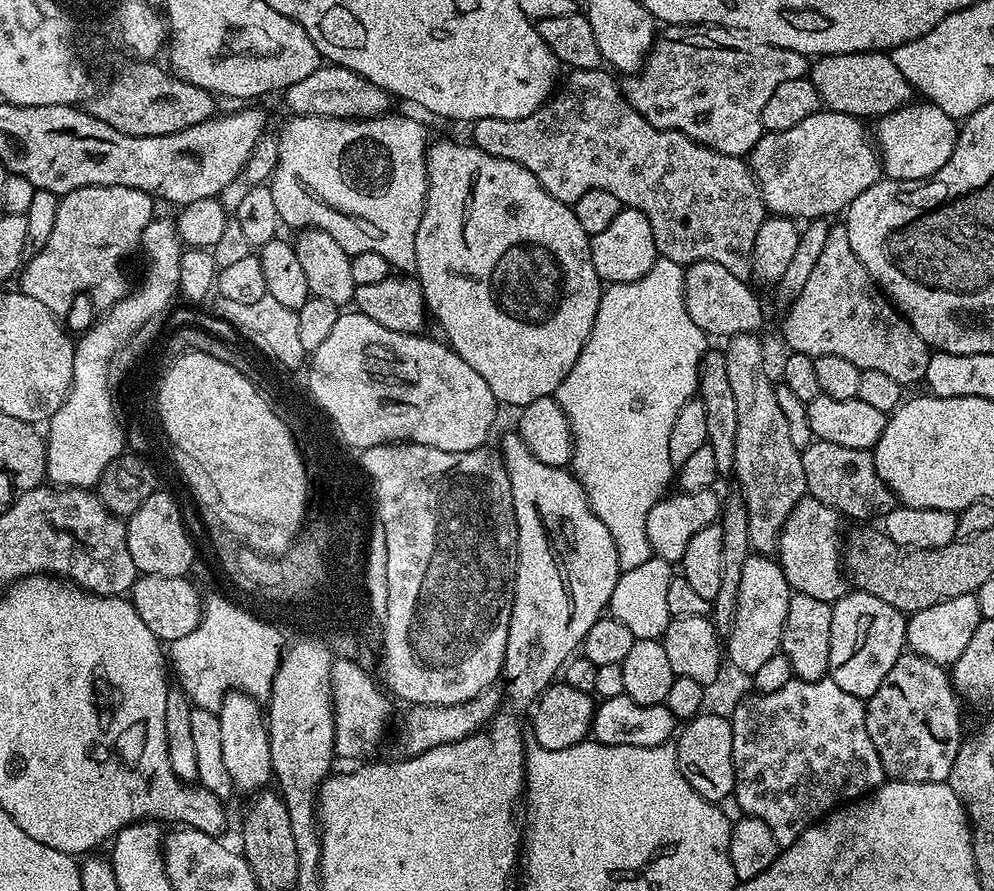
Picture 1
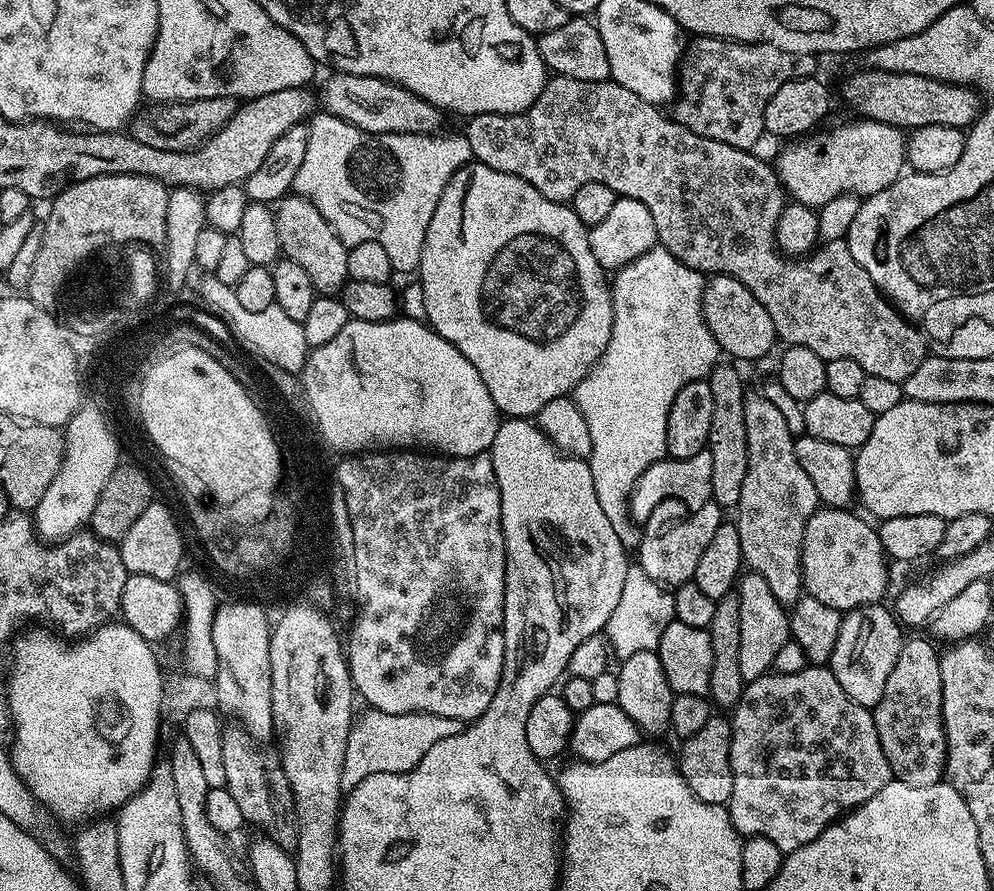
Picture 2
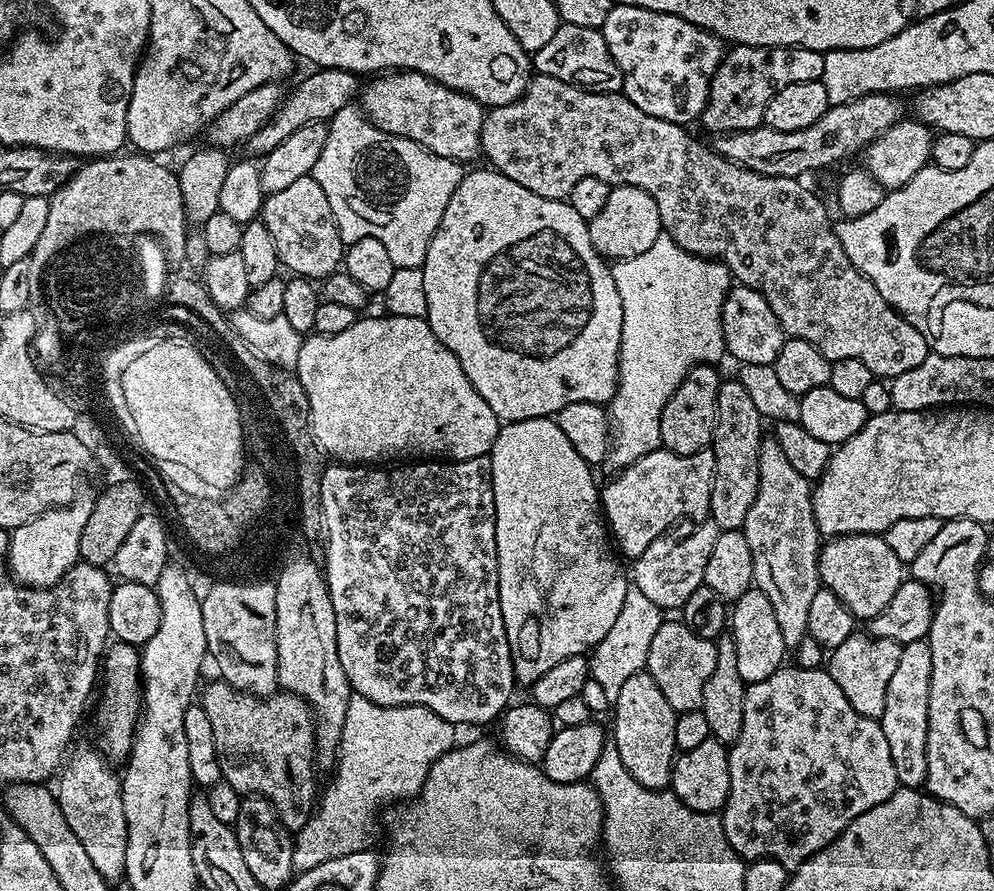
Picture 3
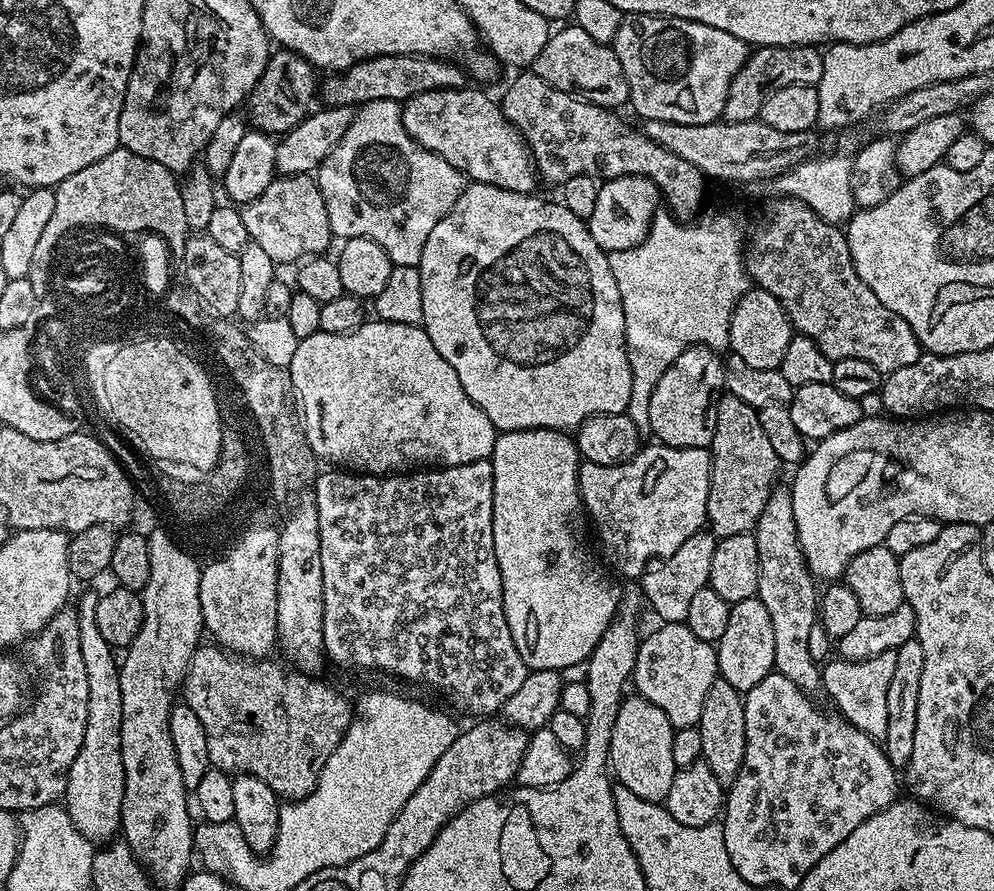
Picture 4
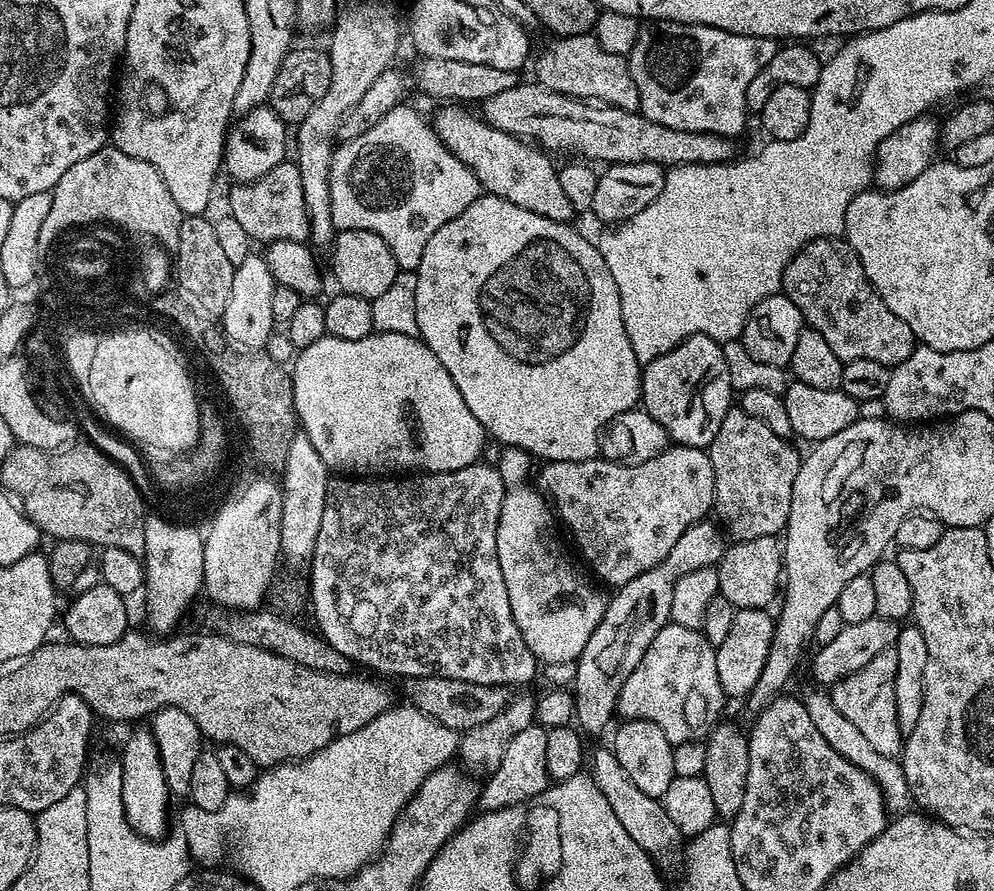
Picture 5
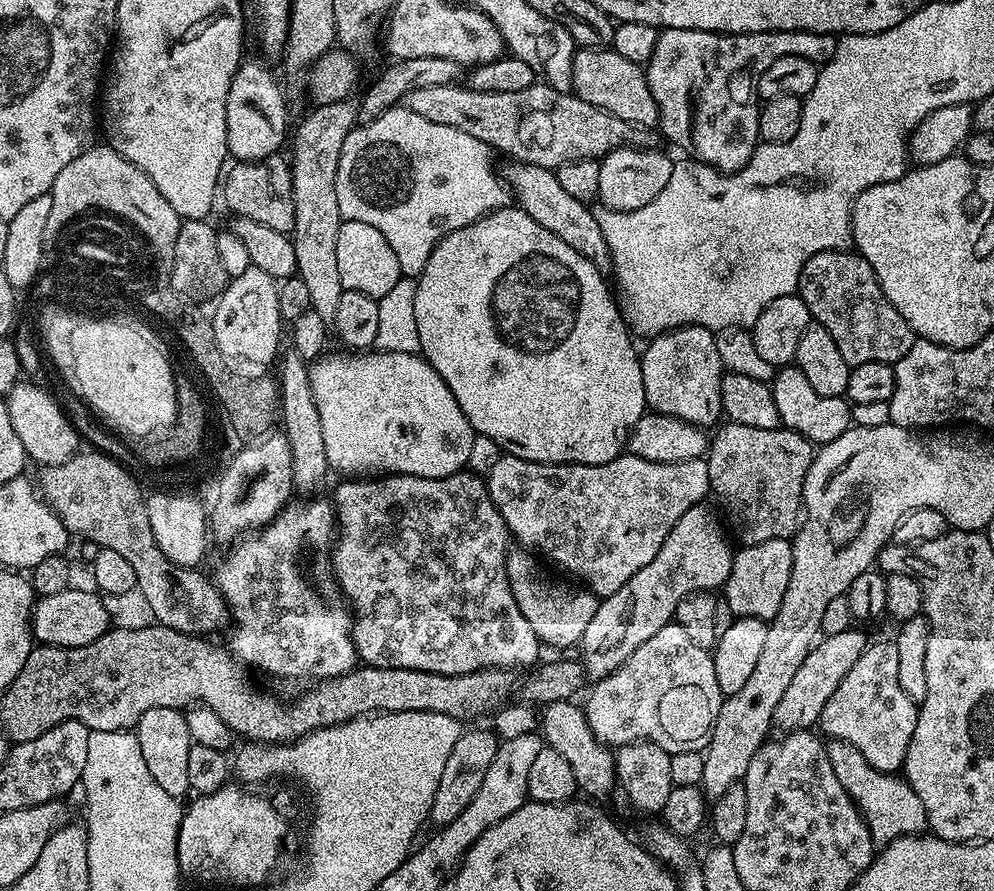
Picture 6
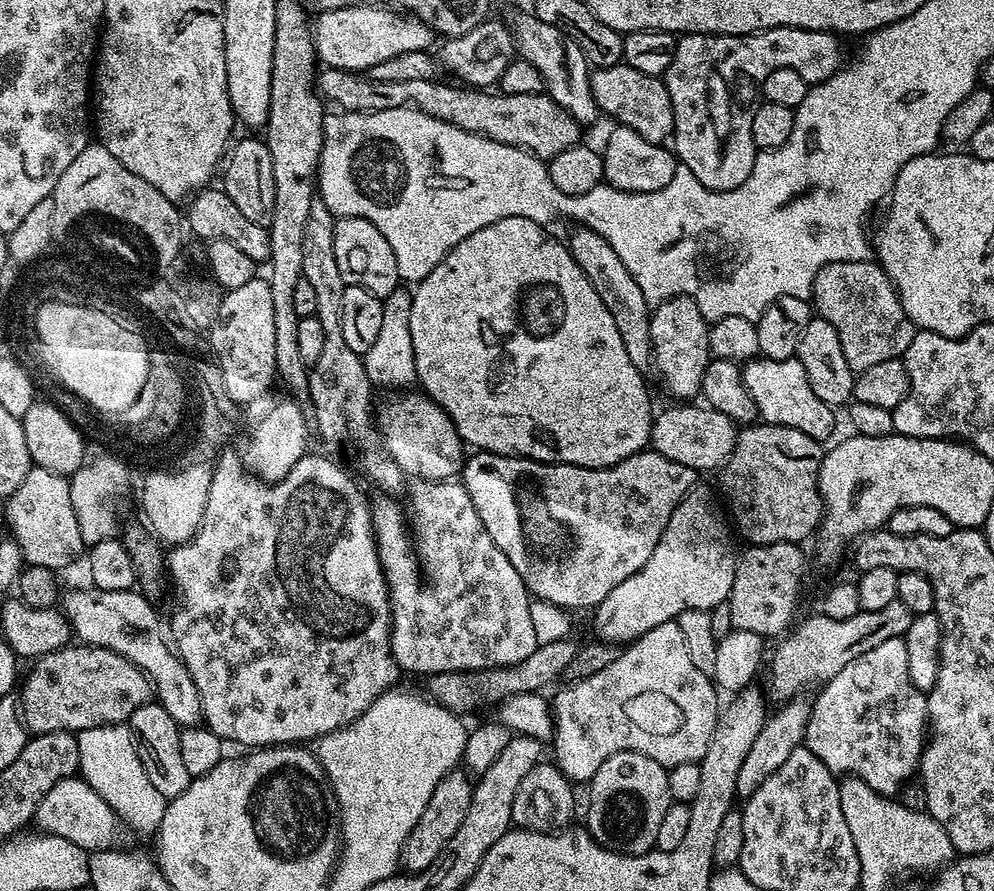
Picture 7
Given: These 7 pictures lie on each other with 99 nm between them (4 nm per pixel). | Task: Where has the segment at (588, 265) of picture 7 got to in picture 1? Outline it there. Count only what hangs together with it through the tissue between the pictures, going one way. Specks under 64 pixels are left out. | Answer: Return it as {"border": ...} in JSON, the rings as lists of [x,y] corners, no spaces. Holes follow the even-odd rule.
{"border":[[[329,63],[314,70],[302,82],[294,82],[282,93],[284,104],[292,116],[310,118],[338,118],[339,120],[372,120],[375,116],[389,115],[388,100],[390,93],[374,86],[354,70],[343,68],[340,64]]]}

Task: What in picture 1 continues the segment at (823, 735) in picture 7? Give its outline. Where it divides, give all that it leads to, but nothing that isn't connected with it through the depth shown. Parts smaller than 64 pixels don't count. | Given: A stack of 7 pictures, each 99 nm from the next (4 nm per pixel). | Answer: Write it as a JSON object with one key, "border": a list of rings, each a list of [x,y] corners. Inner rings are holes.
{"border":[[[849,590],[841,600],[832,605],[830,618],[830,662],[828,663],[827,679],[833,680],[846,694],[854,694],[862,701],[882,686],[882,678],[890,674],[890,666],[898,662],[898,658],[906,651],[906,630],[908,622],[905,613],[899,612],[894,606],[882,602],[882,598],[874,598],[874,594],[866,594],[859,590]]]}

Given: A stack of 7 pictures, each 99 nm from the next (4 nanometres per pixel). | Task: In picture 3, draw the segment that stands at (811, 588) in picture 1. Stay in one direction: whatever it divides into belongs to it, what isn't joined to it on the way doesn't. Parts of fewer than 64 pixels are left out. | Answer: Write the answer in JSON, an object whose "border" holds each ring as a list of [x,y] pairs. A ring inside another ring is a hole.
{"border":[[[863,532],[833,536],[821,547],[820,583],[842,598],[857,621],[867,622],[882,614],[905,579],[906,565],[886,546],[883,535]]]}

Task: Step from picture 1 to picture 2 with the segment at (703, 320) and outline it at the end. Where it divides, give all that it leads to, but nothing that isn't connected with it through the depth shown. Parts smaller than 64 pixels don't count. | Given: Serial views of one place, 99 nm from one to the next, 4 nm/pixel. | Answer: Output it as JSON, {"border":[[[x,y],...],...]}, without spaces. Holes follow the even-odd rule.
{"border":[[[713,275],[705,283],[702,294],[702,314],[710,334],[714,334],[716,345],[720,347],[721,353],[728,352],[737,361],[760,360],[775,344],[778,337],[774,330],[774,322],[770,322],[770,314],[766,314],[766,306],[742,286],[732,276]]]}

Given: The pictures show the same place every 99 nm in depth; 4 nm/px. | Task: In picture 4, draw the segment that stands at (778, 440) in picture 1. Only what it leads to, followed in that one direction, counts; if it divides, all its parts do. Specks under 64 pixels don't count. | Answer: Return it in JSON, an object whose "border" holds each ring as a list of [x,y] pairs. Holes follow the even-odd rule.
{"border":[[[787,487],[772,489],[766,510],[762,512],[754,529],[758,546],[759,576],[756,596],[766,606],[770,622],[774,622],[775,671],[809,694],[822,688],[821,665],[810,654],[810,630],[818,622],[818,581],[808,568],[798,542],[798,526],[794,520],[794,502]]]}

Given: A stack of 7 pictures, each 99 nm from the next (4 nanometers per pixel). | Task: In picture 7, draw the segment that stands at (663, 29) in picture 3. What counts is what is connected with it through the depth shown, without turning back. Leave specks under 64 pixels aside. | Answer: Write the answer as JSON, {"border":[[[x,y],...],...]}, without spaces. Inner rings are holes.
{"border":[[[767,28],[765,32],[754,32],[750,36],[713,36],[707,32],[681,35],[676,42],[674,58],[662,77],[674,106],[674,130],[670,140],[676,143],[674,155],[677,161],[689,168],[702,186],[715,192],[729,192],[742,186],[742,182],[750,178],[756,161],[758,150],[754,146],[752,127],[764,79],[774,70],[789,68],[798,70],[810,86],[822,83],[840,71],[845,63],[840,40],[841,37],[835,32],[805,28]]]}

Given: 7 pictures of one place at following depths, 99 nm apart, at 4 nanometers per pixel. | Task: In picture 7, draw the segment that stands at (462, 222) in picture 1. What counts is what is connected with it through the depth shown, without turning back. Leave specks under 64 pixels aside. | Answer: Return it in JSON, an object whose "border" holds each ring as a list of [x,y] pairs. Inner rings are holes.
{"border":[[[502,218],[498,222],[490,222],[490,226],[486,226],[482,230],[474,230],[474,234],[470,234],[470,238],[462,238],[462,242],[458,242],[458,246],[454,246],[446,254],[446,258],[442,262],[438,262],[438,266],[434,266],[434,270],[430,270],[430,274],[426,274],[426,278],[422,278],[419,284],[415,285],[412,292],[412,305],[410,306],[410,339],[414,341],[416,380],[428,397],[456,423],[460,439],[464,441],[465,445],[472,447],[473,444],[473,449],[482,452],[496,452],[500,456],[522,456],[525,460],[540,460],[543,464],[573,464],[583,468],[612,468],[618,462],[645,451],[652,439],[654,407],[652,408],[652,400],[648,397],[648,388],[644,385],[646,376],[645,373],[636,369],[634,362],[630,362],[630,358],[626,354],[626,345],[623,344],[622,337],[618,335],[618,330],[614,326],[614,318],[610,318],[610,310],[606,310],[602,298],[598,298],[598,290],[594,290],[594,286],[590,286],[590,278],[586,278],[586,274],[582,274],[578,262],[574,262],[571,251],[565,245],[563,248],[554,237],[547,236],[544,231],[545,229],[541,225],[534,223],[530,218]]]}

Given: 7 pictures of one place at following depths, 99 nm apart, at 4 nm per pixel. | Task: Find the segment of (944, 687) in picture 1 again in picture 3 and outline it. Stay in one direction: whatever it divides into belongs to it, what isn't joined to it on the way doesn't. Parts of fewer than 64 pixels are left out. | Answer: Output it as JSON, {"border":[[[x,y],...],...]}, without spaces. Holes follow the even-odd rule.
{"border":[[[927,639],[903,645],[898,667],[886,686],[886,706],[879,716],[882,734],[890,745],[896,783],[901,788],[919,789],[926,778],[926,734],[930,714],[930,646]]]}

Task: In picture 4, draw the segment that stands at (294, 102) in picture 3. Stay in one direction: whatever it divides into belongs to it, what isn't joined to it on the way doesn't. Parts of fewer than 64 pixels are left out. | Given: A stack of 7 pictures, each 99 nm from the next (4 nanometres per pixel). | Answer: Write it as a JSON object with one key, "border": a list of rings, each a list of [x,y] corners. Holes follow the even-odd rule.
{"border":[[[386,54],[371,56],[357,64],[351,64],[339,74],[328,74],[319,81],[318,96],[325,105],[359,106],[375,100],[409,100],[419,92],[429,92],[435,88],[462,88],[470,77],[459,63],[438,56],[413,56],[412,54]]]}

